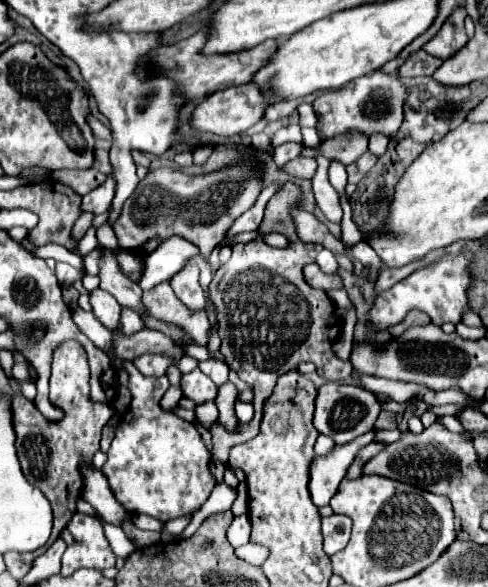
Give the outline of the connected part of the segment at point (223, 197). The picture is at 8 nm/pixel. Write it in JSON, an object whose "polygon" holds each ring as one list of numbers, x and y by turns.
{"polygon":[[241,162,233,168,223,168,205,176,189,176,173,168,149,170,139,182,135,196,123,206,123,218,117,224,117,238,123,248,135,250,149,240,165,242,171,236,181,236,193,242,205,258,225,238,225,232,237,216,249,210,261,190,257,168,251,162]]}

